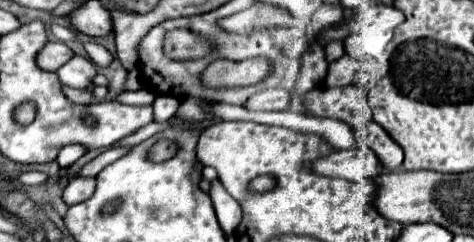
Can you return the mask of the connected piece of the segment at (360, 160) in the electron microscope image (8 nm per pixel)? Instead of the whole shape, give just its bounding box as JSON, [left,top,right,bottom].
[312,146,384,180]

